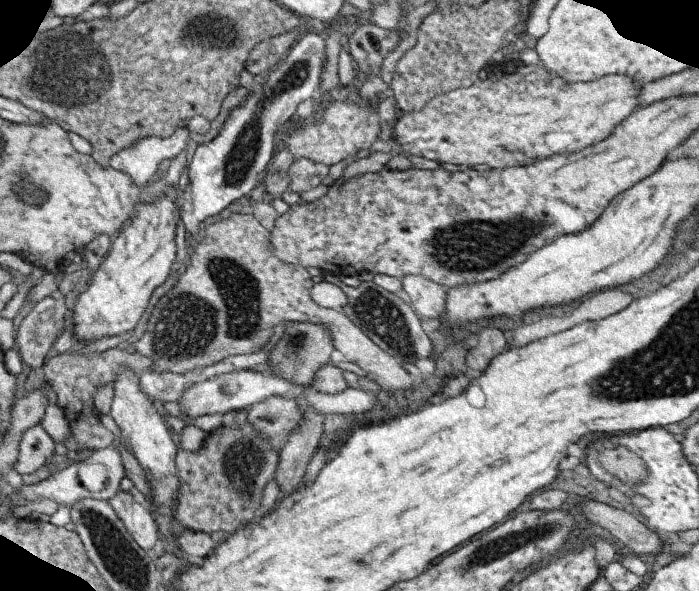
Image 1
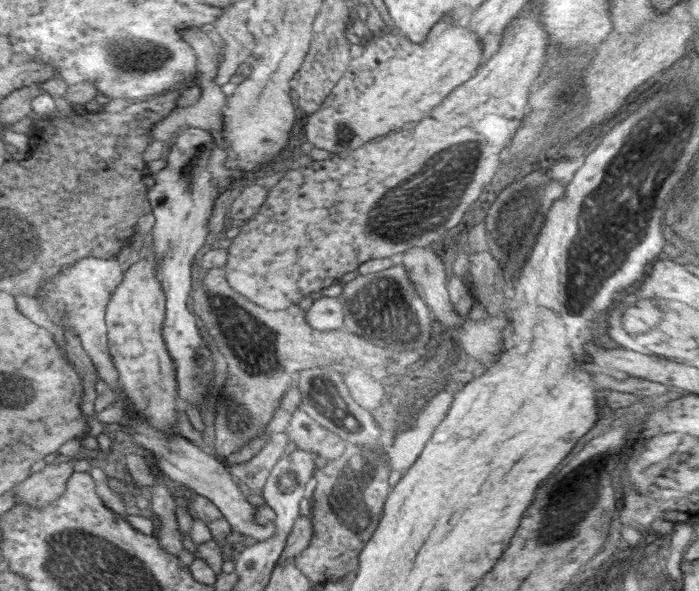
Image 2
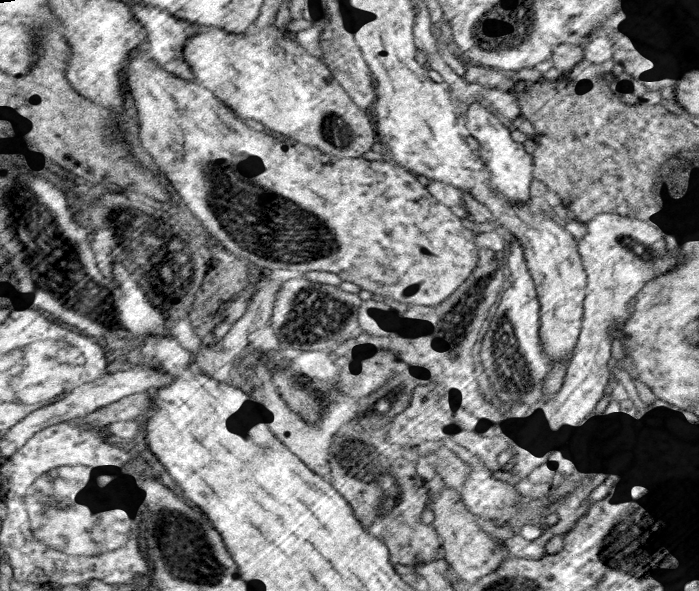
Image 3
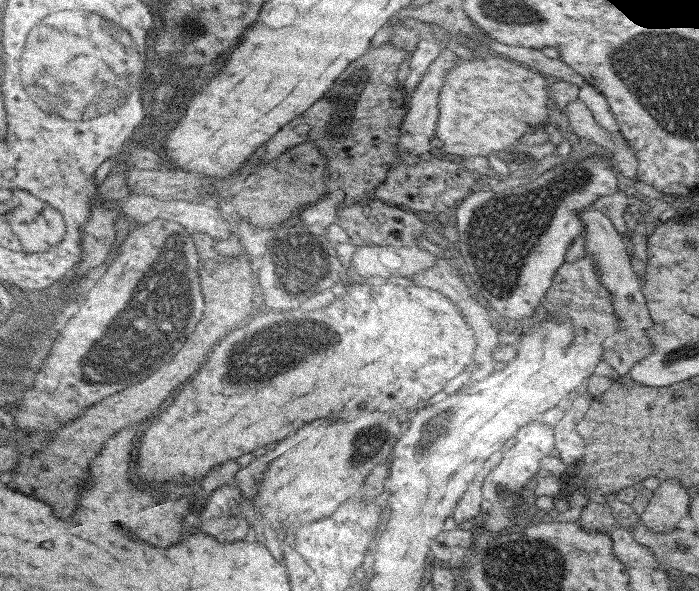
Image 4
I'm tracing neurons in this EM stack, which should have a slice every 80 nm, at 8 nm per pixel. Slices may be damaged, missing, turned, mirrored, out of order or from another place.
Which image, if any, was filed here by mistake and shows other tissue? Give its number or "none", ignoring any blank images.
none

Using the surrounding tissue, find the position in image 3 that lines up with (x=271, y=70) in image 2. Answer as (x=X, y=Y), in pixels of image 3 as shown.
(x=393, y=61)

